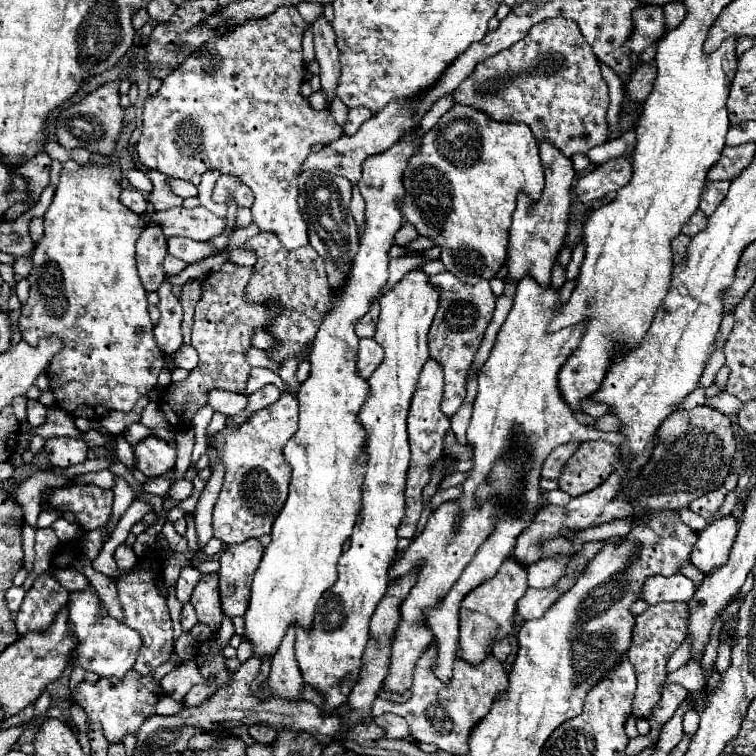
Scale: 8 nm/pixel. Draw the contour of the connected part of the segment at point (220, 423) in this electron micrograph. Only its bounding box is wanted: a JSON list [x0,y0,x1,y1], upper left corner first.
[207,413,225,439]

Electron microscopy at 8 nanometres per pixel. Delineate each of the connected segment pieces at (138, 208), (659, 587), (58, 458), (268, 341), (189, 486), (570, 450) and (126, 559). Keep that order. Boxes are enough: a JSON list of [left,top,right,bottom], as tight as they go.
[[121,189,147,215],[639,573,695,605],[45,437,87,469],[252,329,278,350],[171,479,193,501],[541,443,579,479],[115,543,137,571]]

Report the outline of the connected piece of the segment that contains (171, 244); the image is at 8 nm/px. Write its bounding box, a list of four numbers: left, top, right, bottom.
[167,237,213,265]

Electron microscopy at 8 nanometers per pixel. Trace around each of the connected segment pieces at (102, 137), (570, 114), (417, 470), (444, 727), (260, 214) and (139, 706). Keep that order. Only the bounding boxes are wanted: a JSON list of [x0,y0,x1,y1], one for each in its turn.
[[55,81,123,157],[453,17,609,157],[397,359,449,539],[373,645,507,755],[137,7,341,251],[71,669,165,743]]

